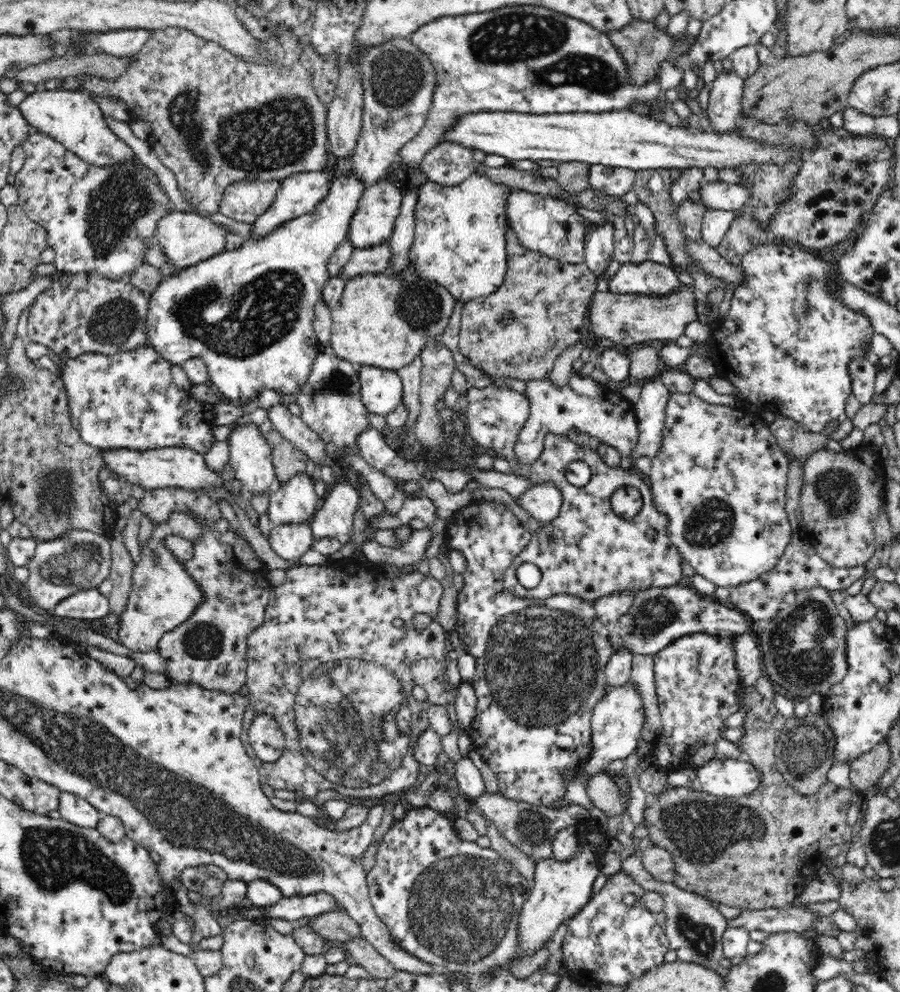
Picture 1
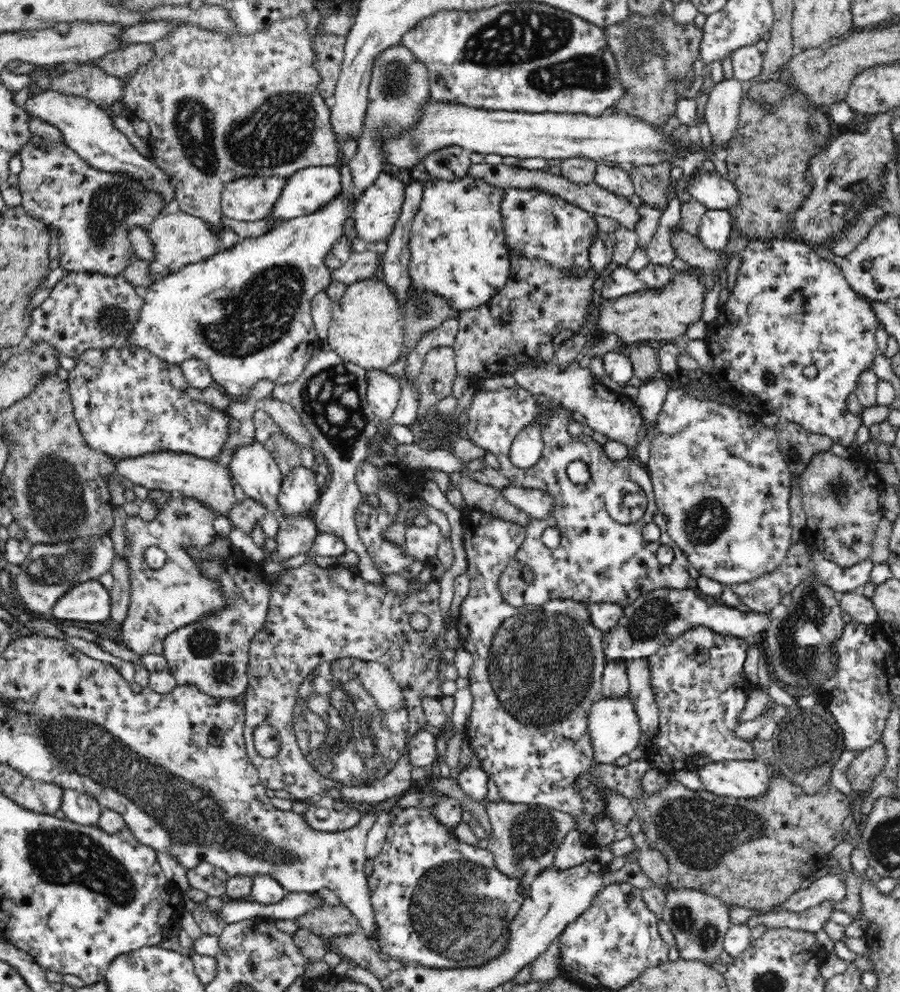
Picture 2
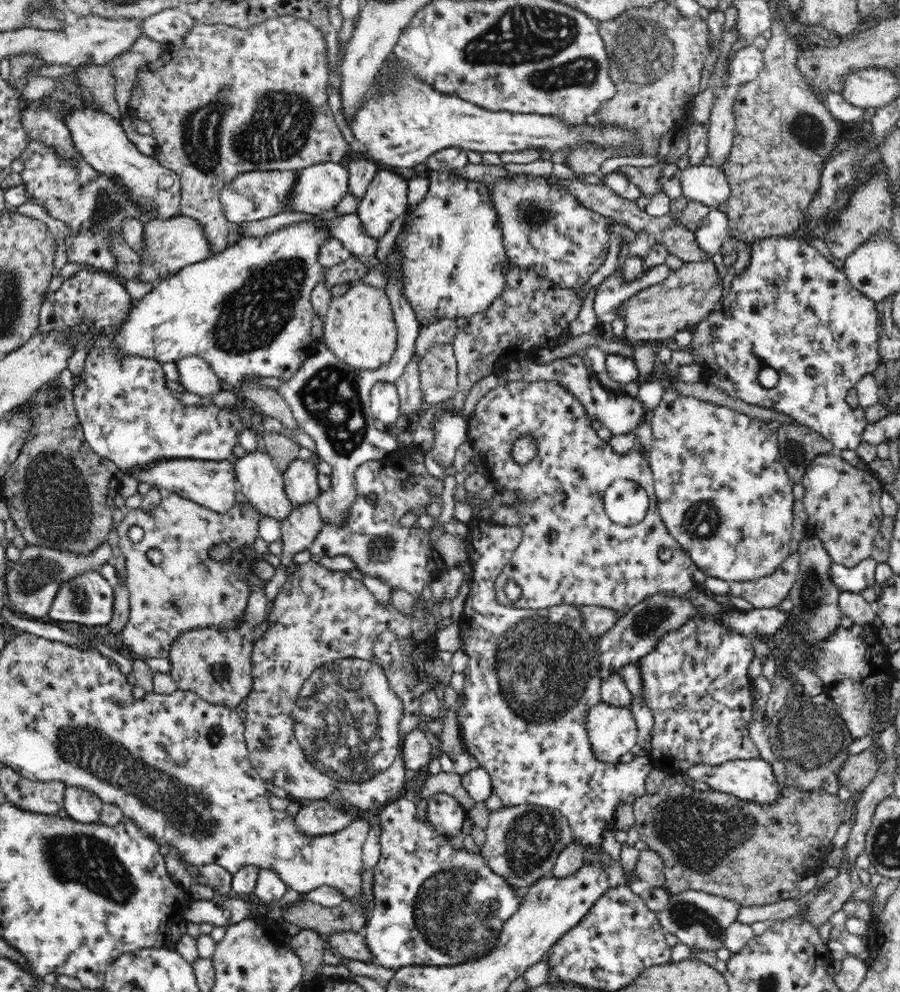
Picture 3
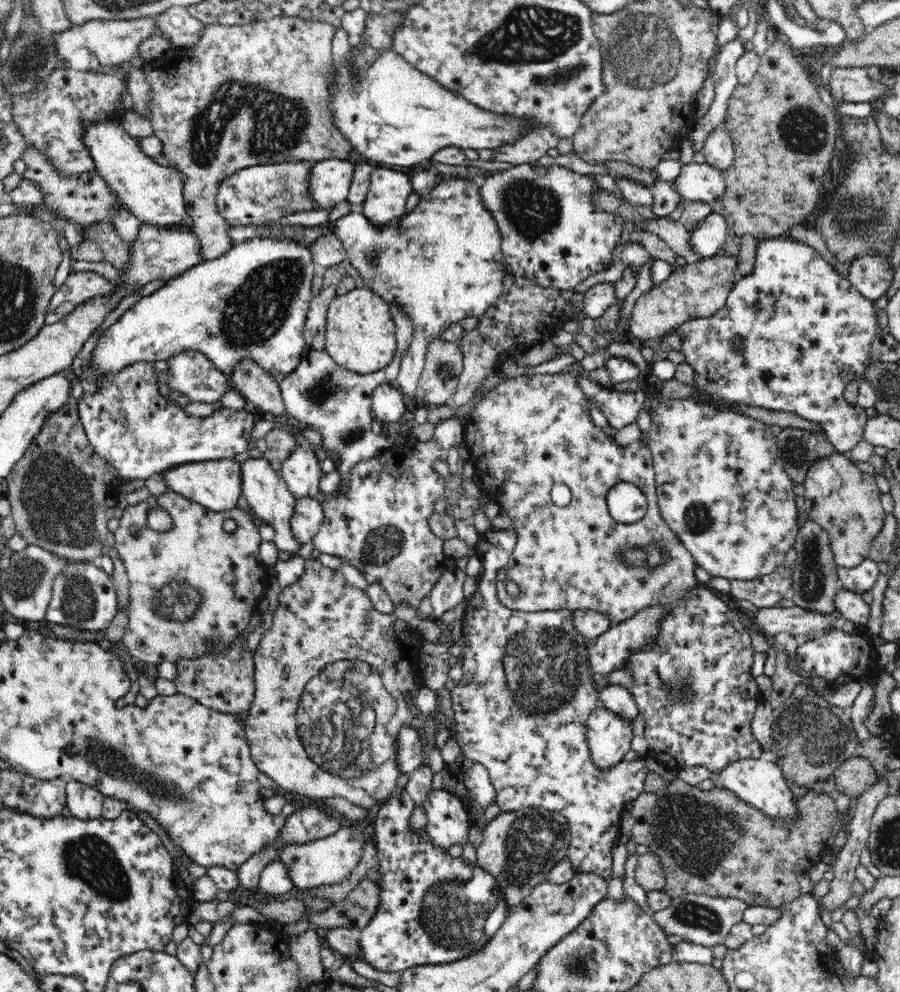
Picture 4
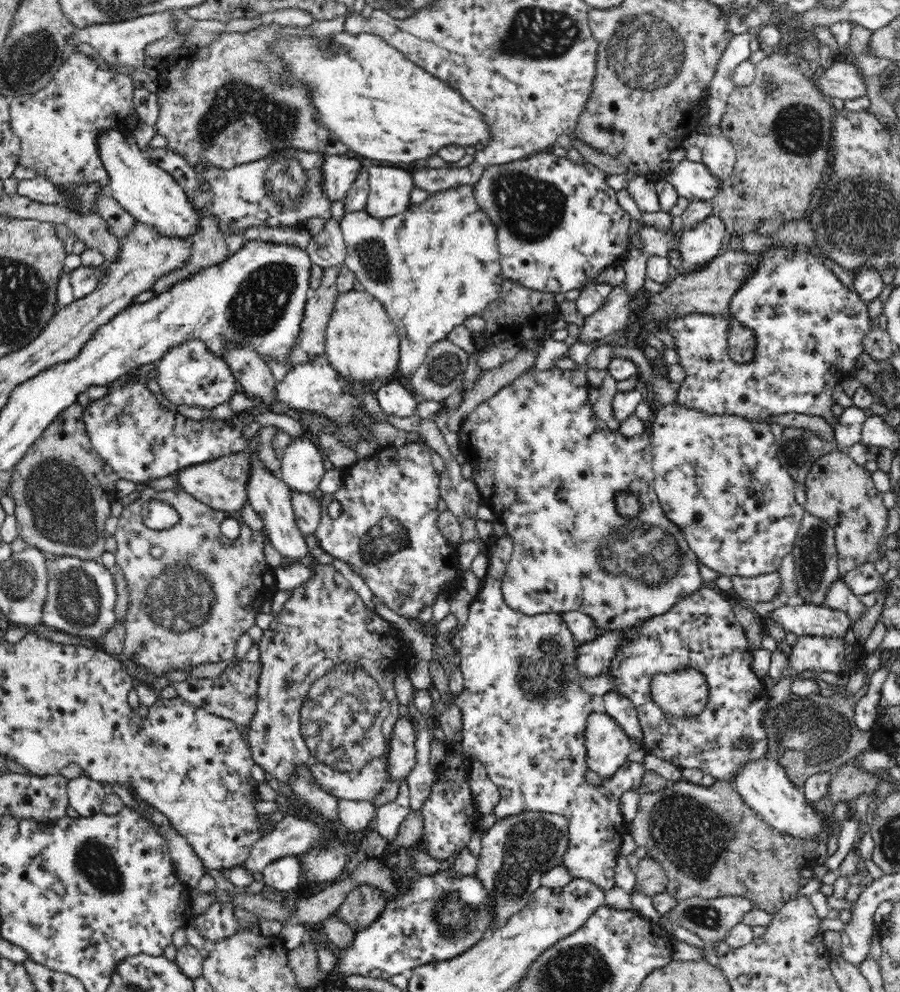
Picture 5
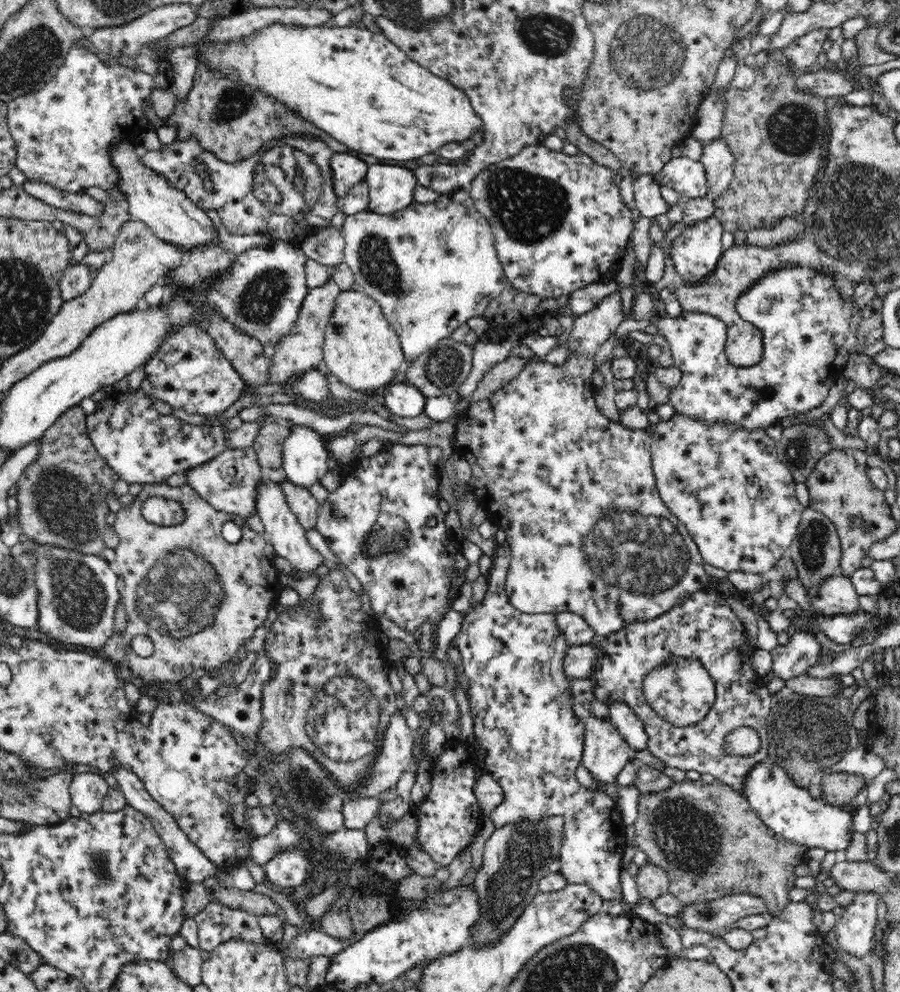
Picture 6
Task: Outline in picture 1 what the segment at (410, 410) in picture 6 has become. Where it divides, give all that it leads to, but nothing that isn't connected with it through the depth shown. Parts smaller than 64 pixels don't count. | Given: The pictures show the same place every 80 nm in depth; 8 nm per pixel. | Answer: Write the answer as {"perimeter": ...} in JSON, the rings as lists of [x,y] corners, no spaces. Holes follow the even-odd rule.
{"perimeter":[[[356,366],[362,403],[369,413],[385,416],[402,403],[403,383],[396,371]]]}

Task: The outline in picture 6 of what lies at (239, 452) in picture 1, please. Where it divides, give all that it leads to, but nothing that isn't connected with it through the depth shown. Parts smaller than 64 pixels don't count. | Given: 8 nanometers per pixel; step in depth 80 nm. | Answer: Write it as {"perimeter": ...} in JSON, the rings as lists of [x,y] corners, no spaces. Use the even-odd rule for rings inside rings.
{"perimeter":[[[262,478],[255,485],[256,496],[254,496],[255,511],[260,516],[262,524],[265,526],[265,536],[268,545],[273,548],[277,556],[282,556],[292,564],[294,569],[312,572],[318,566],[324,565],[322,554],[310,547],[306,539],[306,531],[298,522],[296,515],[289,507],[285,492],[282,490],[280,482],[269,482],[268,478]]]}

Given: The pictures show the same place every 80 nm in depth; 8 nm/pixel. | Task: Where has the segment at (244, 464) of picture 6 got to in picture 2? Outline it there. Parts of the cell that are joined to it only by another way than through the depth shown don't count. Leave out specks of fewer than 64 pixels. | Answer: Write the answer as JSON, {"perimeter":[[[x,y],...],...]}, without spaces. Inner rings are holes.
{"perimeter":[[[160,450],[142,454],[142,456],[122,456],[113,458],[115,472],[121,474],[134,484],[145,486],[149,491],[167,491],[171,494],[197,498],[207,502],[218,514],[226,515],[238,503],[232,490],[233,478],[229,467],[218,465],[213,459],[204,459],[185,452]]]}

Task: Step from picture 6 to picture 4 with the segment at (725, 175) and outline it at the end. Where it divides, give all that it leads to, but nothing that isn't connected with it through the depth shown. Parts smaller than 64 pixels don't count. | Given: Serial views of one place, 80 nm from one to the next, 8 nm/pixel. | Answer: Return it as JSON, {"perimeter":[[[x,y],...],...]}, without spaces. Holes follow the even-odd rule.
{"perimeter":[[[723,122],[710,132],[701,152],[706,156],[710,166],[722,171],[730,168],[734,160],[734,141]]]}

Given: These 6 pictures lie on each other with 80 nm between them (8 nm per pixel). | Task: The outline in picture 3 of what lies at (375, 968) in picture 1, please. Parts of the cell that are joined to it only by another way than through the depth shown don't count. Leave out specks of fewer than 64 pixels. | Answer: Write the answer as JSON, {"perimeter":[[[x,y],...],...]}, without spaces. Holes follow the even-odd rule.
{"perimeter":[[[339,932],[329,936],[328,947],[336,951],[340,957],[374,963],[373,952],[370,952],[363,932]]]}

